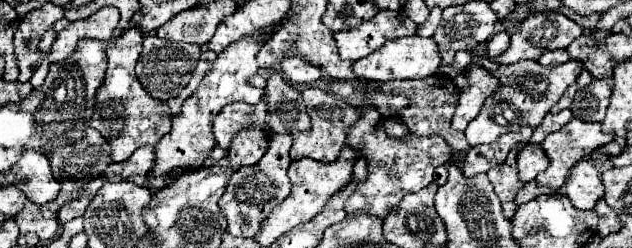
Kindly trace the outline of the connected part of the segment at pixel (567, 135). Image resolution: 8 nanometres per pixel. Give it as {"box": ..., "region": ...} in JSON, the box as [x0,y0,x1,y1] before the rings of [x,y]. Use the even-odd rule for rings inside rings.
{"box":[535,119,613,193],"region":[[[571,119],[563,129],[559,129],[559,131],[555,131],[555,133],[551,133],[549,137],[545,137],[545,141],[543,141],[541,147],[543,147],[543,151],[547,153],[547,157],[551,159],[551,165],[547,167],[545,173],[541,173],[541,175],[535,179],[537,185],[549,187],[553,193],[559,191],[559,189],[563,187],[565,179],[567,179],[569,169],[571,169],[579,159],[591,155],[597,147],[609,143],[611,139],[613,139],[613,135],[603,133],[599,123],[585,123],[585,121],[579,121],[579,119]]]}

